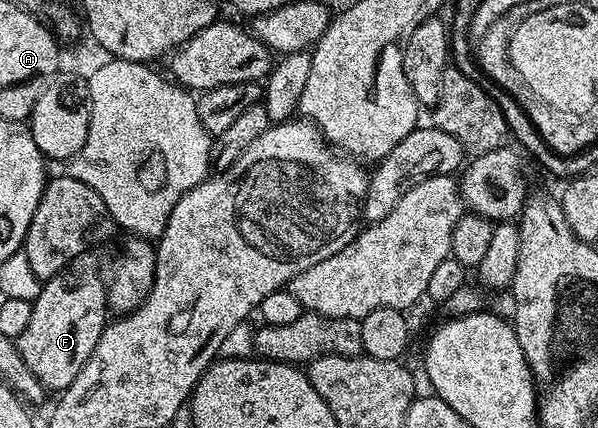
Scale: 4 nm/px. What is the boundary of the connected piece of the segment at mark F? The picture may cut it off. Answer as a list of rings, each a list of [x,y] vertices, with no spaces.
[[[88,251],[73,260],[60,273],[42,282],[31,307],[29,327],[21,331],[17,348],[25,367],[41,379],[44,390],[62,391],[77,379],[77,371],[85,367],[101,331],[109,320],[107,281],[99,274],[99,261]]]

